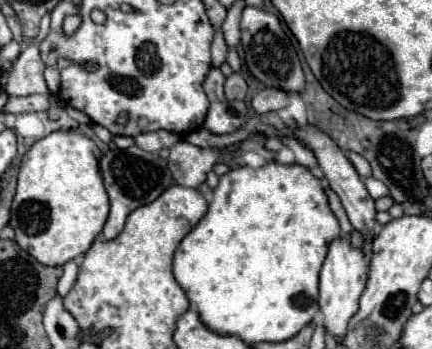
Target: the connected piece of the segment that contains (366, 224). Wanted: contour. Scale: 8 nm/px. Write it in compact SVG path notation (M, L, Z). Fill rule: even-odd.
M298 126L296 136L316 154L316 158L320 162L320 168L322 168L324 176L328 178L332 190L340 196L340 200L344 204L344 210L346 210L354 230L358 230L364 236L364 240L374 242L374 238L376 238L376 208L374 208L374 200L370 198L364 182L360 180L358 172L354 170L352 162L342 154L342 150L338 150L338 146L324 132L320 132L314 126Z

